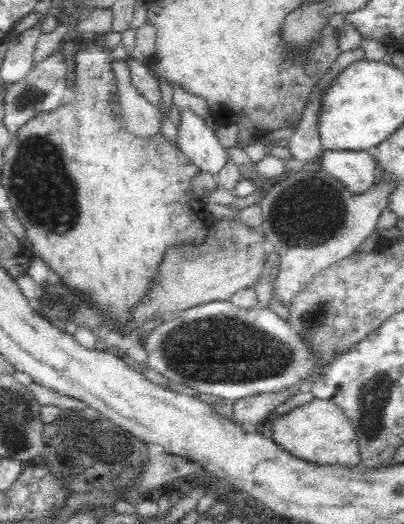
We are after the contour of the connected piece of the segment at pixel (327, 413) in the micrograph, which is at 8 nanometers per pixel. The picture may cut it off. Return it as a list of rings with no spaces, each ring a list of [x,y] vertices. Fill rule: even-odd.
[[[315,398],[292,411],[277,416],[271,424],[272,440],[292,456],[318,466],[357,468],[361,465],[359,442],[350,419],[330,400]]]

